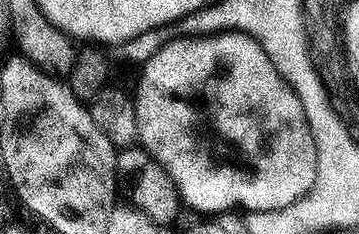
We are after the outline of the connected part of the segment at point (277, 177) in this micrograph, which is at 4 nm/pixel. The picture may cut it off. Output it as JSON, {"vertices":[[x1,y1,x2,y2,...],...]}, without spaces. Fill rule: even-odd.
{"vertices":[[223,32,208,36,184,36,172,38,146,64,141,65,142,77,138,80,138,92,133,93,136,106,136,122,138,123,138,140,141,147,149,152,172,178,178,187,181,203,198,212,226,212,229,208,247,208,250,214,259,212,275,212,281,208,292,206,302,196,310,192,314,179,318,173,318,151,312,138,312,130,308,126,308,118,304,114,304,106,300,106,300,98,296,98,293,88,290,87,281,74,272,66,268,54,256,43,251,36,244,32]]}

